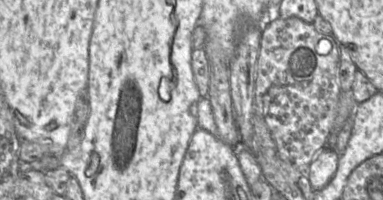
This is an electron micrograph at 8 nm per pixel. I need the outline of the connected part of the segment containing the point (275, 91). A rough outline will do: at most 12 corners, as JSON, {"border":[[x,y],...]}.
{"border":[[263,23],[254,113],[307,170],[341,92],[339,43]]}

